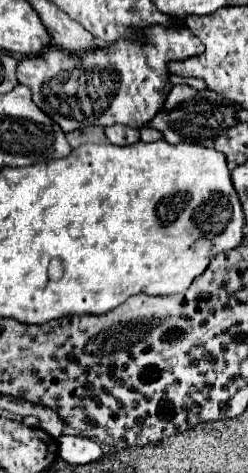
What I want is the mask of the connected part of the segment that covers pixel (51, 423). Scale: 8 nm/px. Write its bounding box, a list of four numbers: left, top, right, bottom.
[37,408,63,438]

